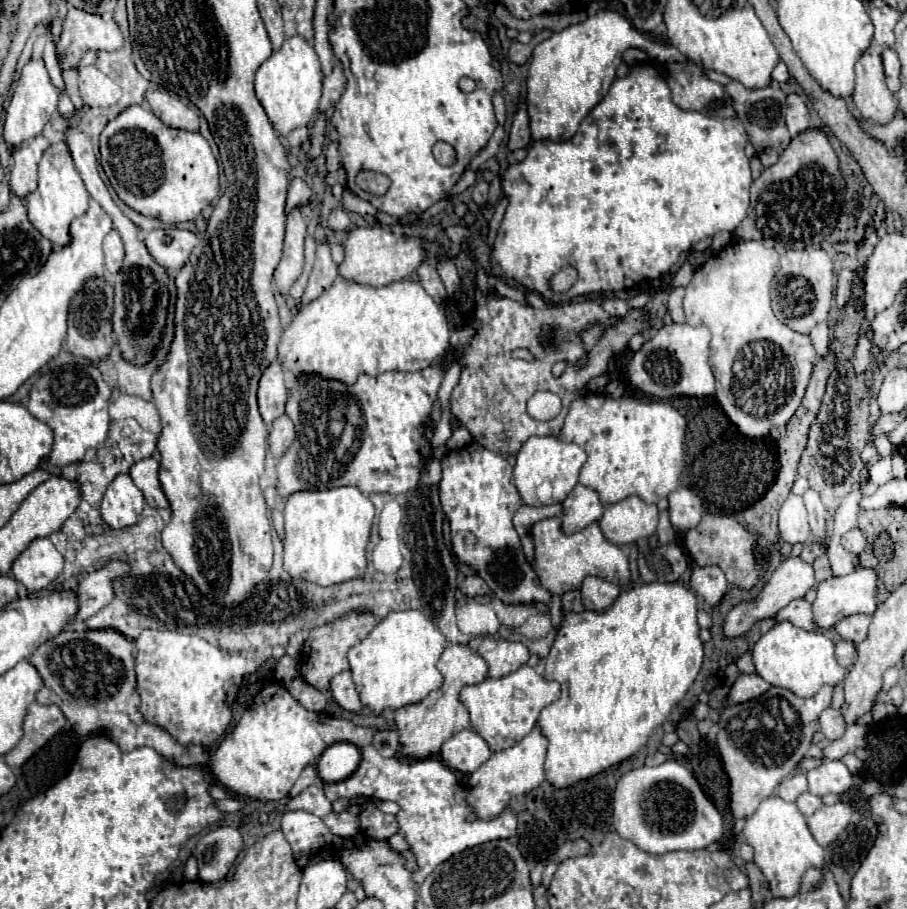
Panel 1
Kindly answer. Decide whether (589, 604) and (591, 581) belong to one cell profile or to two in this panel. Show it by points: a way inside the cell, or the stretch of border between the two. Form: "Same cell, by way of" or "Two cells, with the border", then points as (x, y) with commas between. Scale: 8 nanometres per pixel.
Same cell, by way of (587, 602)

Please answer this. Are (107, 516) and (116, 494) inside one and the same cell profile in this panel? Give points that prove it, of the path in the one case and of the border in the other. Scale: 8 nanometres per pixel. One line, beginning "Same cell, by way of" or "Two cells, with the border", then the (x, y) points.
Same cell, by way of (109, 515)

